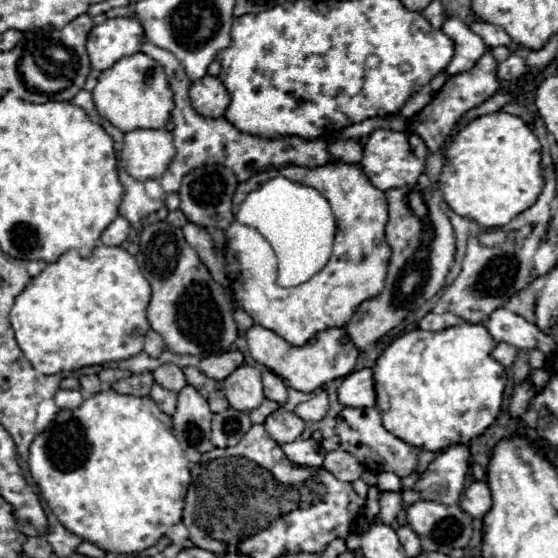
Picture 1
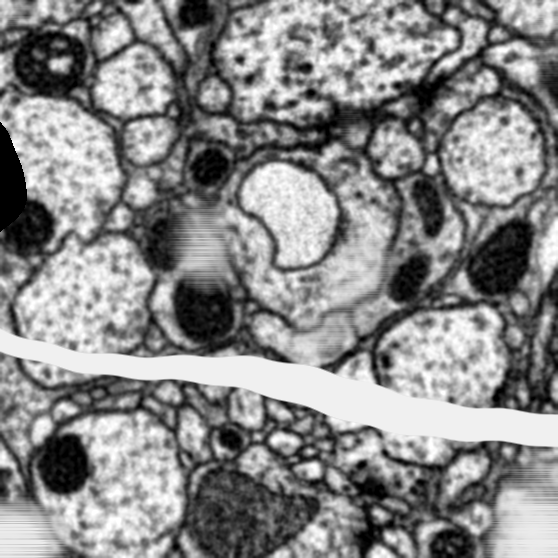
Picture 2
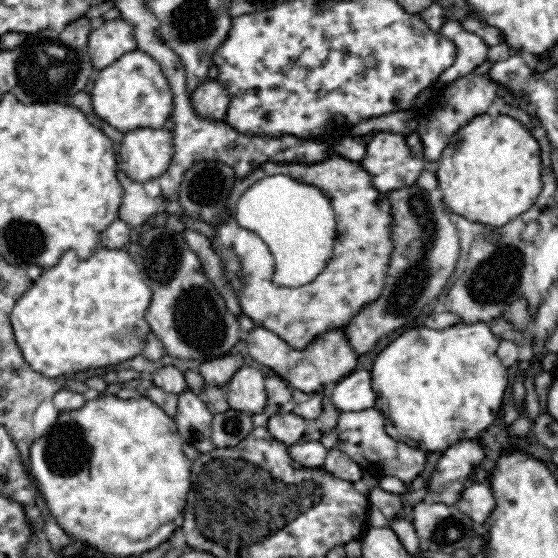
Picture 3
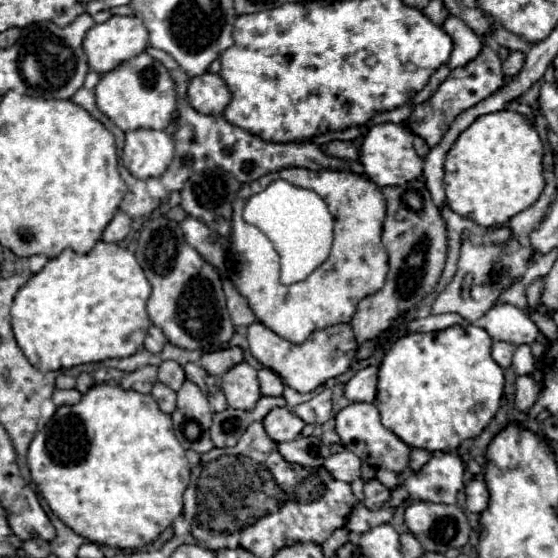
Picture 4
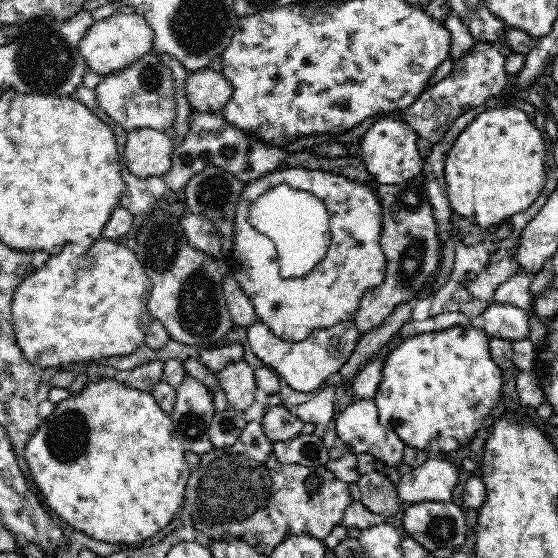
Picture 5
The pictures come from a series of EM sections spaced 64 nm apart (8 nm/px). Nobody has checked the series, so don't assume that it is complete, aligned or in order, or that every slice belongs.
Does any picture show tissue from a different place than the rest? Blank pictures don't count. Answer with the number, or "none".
none

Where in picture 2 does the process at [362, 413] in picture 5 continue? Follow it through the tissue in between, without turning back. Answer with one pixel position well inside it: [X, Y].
[359, 455]

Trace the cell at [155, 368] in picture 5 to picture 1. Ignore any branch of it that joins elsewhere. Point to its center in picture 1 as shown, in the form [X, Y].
[140, 386]

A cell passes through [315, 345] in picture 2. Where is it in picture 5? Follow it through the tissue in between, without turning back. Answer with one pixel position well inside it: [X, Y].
[306, 366]

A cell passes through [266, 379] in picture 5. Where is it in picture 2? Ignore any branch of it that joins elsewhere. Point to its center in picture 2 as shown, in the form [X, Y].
[277, 411]

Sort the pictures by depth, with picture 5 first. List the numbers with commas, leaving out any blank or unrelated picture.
5, 4, 1, 3, 2

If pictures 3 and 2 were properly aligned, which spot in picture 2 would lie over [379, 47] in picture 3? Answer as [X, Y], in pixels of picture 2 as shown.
[382, 32]

